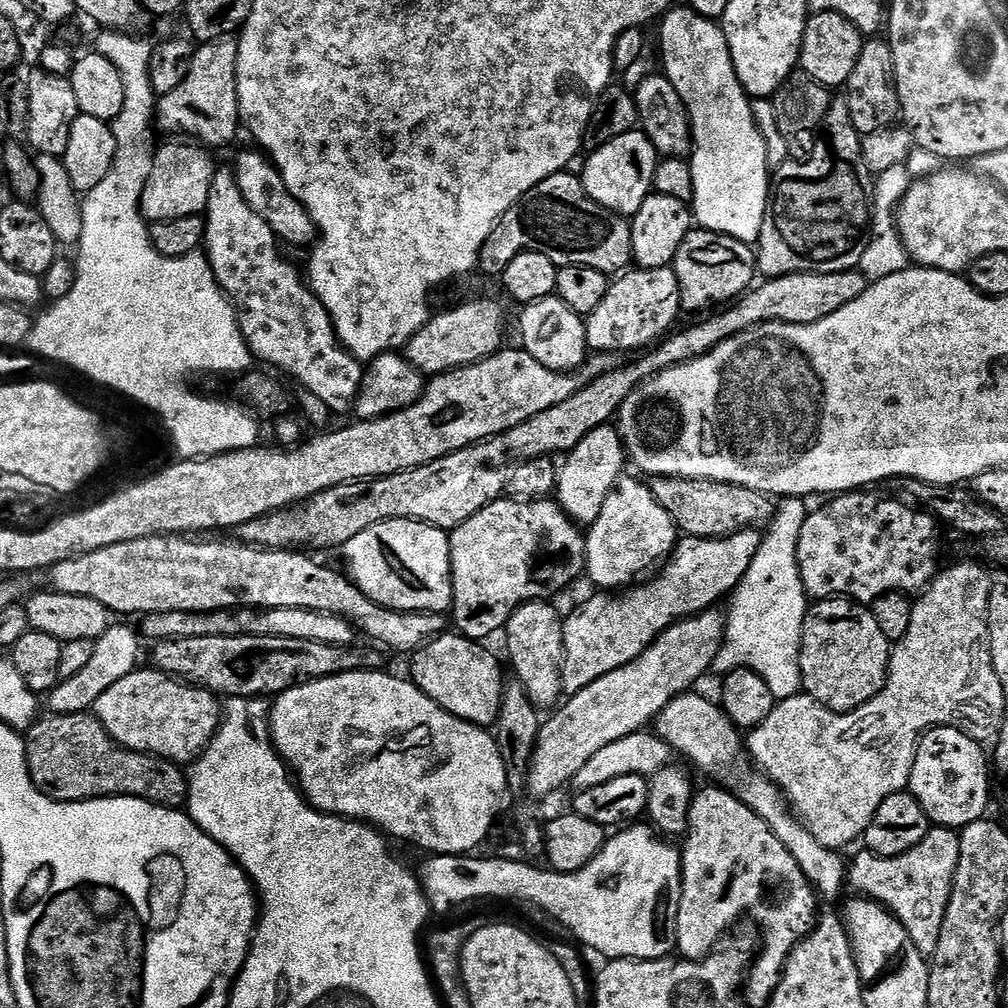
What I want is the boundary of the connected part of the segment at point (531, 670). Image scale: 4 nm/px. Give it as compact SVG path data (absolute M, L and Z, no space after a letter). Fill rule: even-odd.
M530 600L514 610L506 625L508 656L516 671L515 679L527 690L528 697L537 706L555 705L561 699L564 687L564 621L552 604L555 603Z

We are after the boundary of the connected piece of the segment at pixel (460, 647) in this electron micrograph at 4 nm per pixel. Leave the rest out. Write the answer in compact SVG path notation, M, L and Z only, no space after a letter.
M459 634L448 635L437 636L411 657L412 683L459 720L481 726L495 725L506 687L504 672L495 654L487 652L483 643L468 640Z

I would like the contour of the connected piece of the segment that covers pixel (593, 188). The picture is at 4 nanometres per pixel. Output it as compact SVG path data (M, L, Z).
M633 130L615 136L589 156L592 157L585 162L584 172L582 171L586 194L590 194L594 202L598 202L606 210L617 212L619 216L631 218L638 214L638 206L642 206L642 202L646 202L646 198L653 193L654 170L658 163L657 150L643 131Z

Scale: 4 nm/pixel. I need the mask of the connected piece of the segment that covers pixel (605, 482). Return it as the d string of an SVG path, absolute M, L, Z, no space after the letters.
M605 426L586 434L563 460L564 465L561 463L558 468L554 499L577 525L591 526L598 514L602 514L602 506L606 506L606 498L615 488L616 481L621 479L624 464L626 468L626 453L619 431Z

